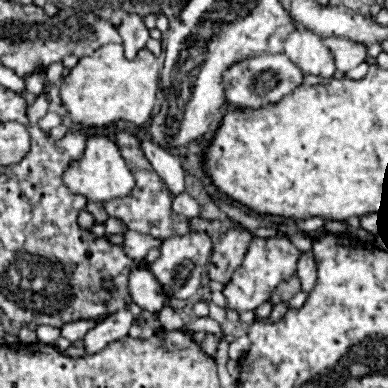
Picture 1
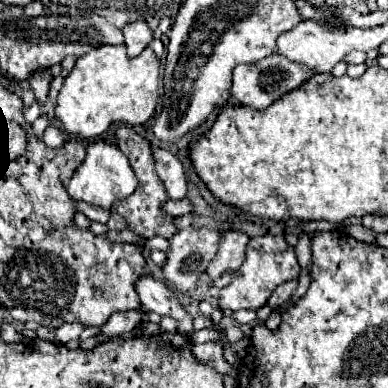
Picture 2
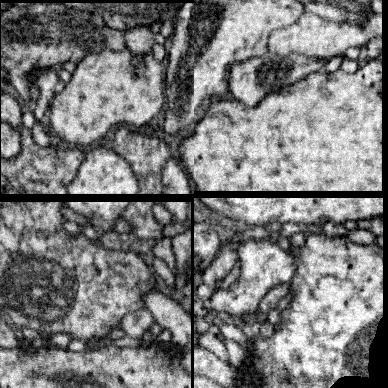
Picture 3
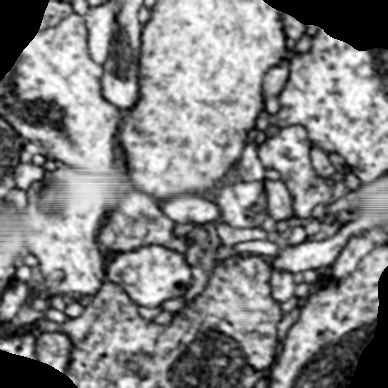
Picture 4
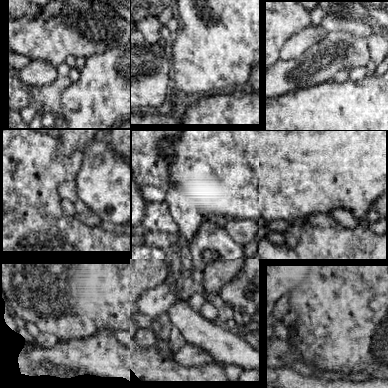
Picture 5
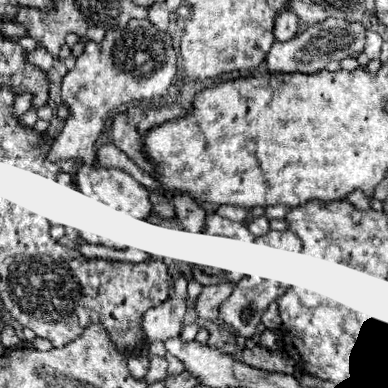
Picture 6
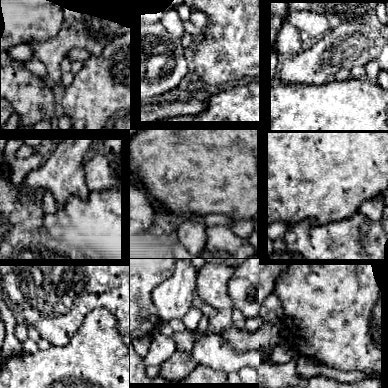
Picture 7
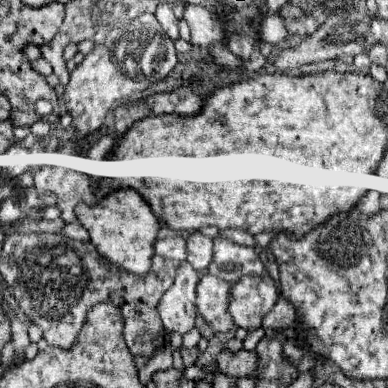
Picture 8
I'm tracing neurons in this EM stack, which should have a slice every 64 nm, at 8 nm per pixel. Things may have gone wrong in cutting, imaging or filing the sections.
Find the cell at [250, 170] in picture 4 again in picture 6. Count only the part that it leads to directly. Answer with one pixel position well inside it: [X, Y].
[237, 214]

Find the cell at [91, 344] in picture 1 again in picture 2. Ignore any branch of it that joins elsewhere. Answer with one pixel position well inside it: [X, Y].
[128, 320]

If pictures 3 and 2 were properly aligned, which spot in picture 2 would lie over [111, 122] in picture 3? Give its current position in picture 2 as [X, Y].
[110, 119]

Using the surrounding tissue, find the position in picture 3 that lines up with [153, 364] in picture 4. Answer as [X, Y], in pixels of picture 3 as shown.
[20, 235]

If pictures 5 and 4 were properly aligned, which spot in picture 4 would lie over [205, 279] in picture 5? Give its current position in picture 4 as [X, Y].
[283, 223]

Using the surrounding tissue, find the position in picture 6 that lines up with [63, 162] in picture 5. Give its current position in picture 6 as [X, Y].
[63, 160]

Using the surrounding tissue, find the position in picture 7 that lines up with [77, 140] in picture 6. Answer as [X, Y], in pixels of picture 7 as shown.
[66, 159]

